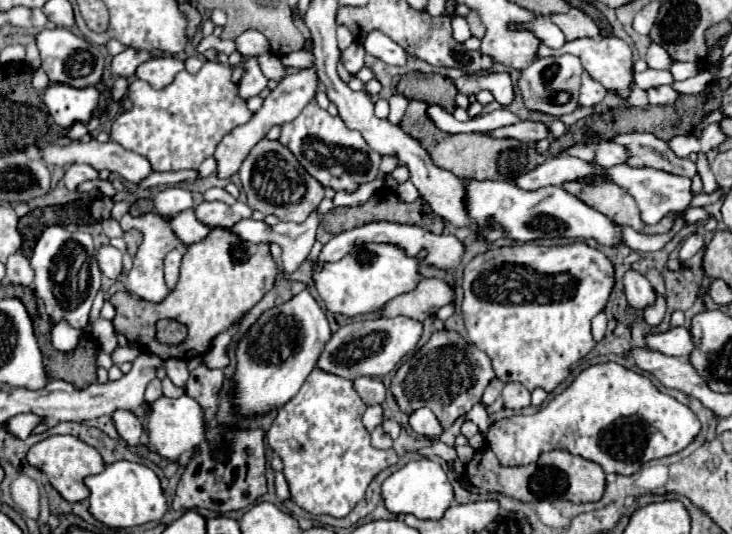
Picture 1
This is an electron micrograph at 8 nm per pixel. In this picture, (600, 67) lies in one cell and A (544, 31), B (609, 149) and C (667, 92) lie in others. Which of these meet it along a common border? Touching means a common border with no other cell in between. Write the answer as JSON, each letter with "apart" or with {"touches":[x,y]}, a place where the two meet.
{"A":{"touches":[553,47]},"B":"apart","C":"apart"}

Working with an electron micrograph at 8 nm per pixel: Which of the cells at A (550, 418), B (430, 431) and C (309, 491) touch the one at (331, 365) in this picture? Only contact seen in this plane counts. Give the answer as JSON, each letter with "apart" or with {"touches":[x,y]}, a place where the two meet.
{"A":"apart","B":"apart","C":{"touches":[333,373]}}

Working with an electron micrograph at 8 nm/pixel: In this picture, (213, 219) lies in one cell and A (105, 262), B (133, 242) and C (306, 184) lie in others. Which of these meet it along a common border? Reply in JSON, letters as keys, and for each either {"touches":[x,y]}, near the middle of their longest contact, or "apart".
{"A":"apart","B":"apart","C":{"touches":[248,204]}}

